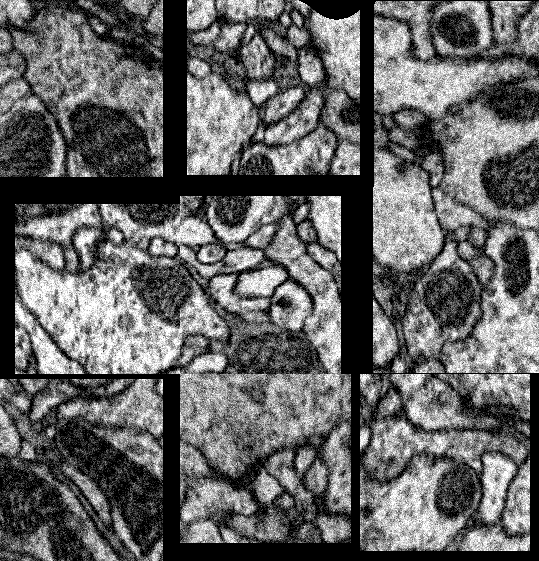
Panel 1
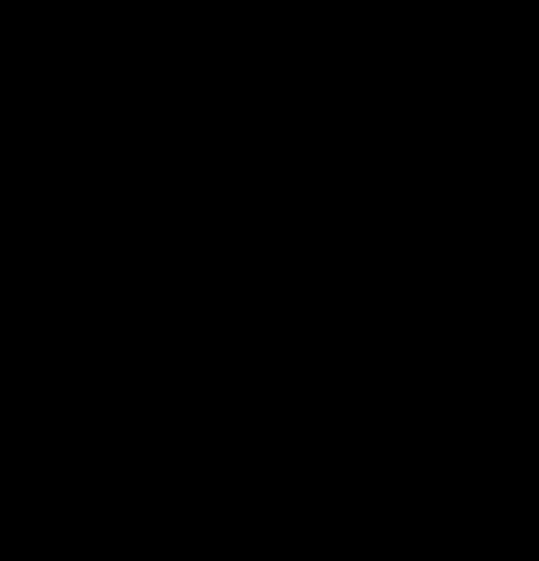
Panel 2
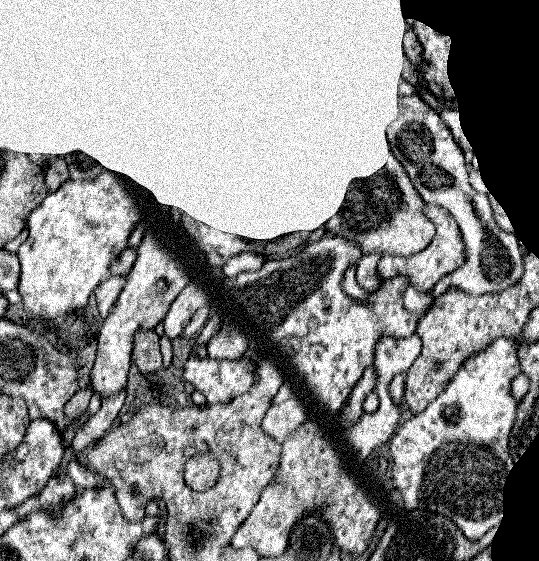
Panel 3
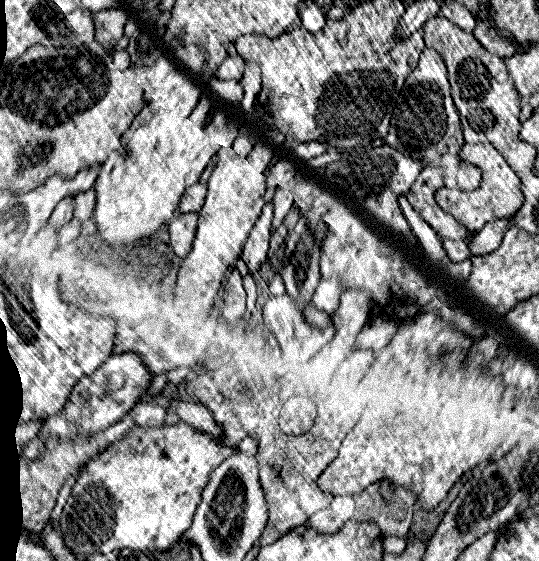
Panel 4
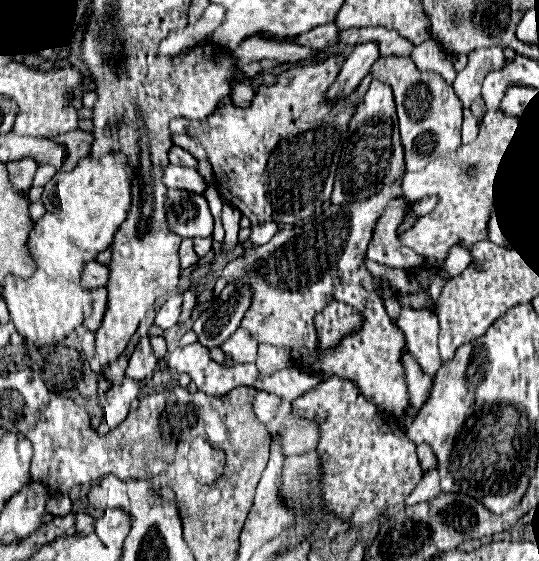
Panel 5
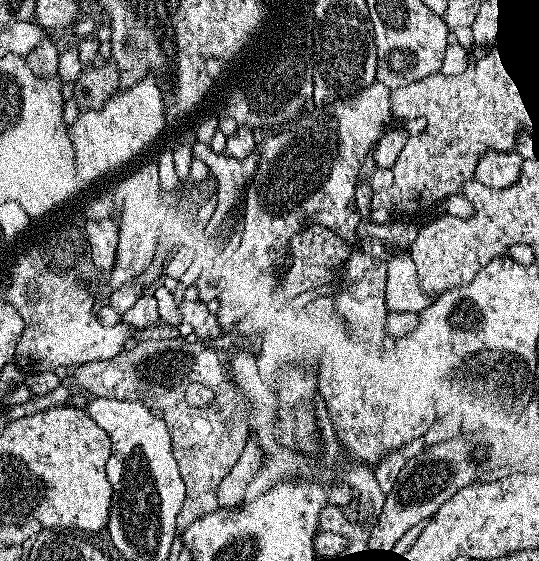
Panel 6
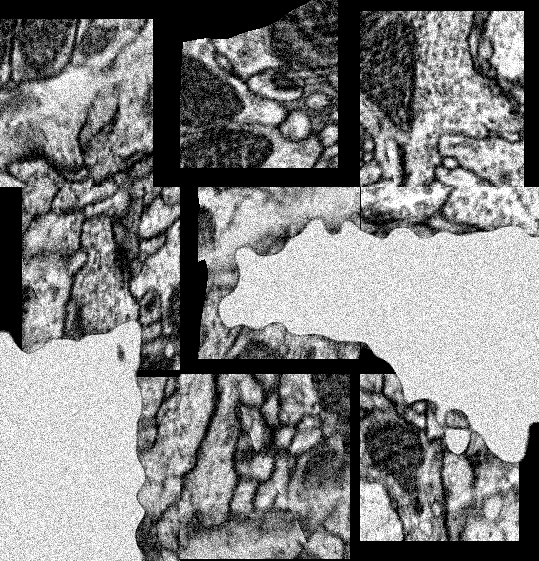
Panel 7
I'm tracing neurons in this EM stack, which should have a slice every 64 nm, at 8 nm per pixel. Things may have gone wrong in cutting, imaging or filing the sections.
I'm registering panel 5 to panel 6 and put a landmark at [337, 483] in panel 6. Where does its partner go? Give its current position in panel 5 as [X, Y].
[329, 530]

